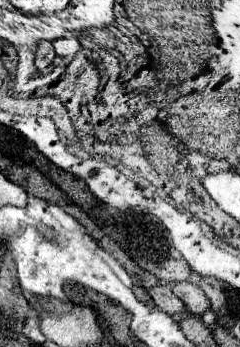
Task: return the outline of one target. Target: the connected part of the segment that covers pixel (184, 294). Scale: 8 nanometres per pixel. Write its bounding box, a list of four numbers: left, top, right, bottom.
[171,283,211,317]

